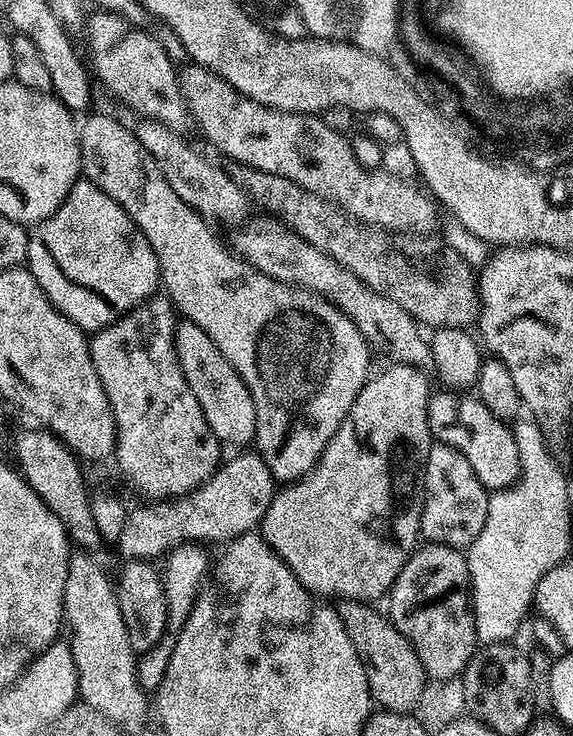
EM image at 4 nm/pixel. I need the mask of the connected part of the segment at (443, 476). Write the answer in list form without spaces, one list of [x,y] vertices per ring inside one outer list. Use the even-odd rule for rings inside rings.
[[[439,442],[433,443],[424,471],[420,536],[430,544],[467,549],[474,542],[474,538],[482,534],[482,526],[486,526],[489,495],[489,489],[484,487],[478,474],[474,474],[474,466],[470,466],[470,462],[461,452]]]

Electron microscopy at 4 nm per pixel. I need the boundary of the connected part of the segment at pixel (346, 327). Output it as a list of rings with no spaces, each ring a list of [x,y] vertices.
[[[92,116],[85,124],[79,125],[78,131],[80,133],[80,166],[83,175],[94,186],[98,186],[98,190],[110,194],[110,198],[114,198],[114,202],[118,202],[118,206],[122,206],[122,210],[126,210],[126,214],[130,214],[130,218],[138,226],[138,230],[142,230],[146,242],[150,242],[150,246],[158,258],[163,291],[168,299],[176,305],[177,313],[181,317],[193,320],[195,324],[202,326],[202,330],[206,330],[206,334],[210,334],[214,346],[218,346],[218,350],[222,350],[222,354],[226,354],[226,362],[230,362],[230,366],[234,366],[234,370],[238,370],[242,382],[250,390],[250,398],[254,398],[254,410],[256,411],[255,451],[260,453],[260,457],[266,462],[266,466],[270,466],[270,474],[281,485],[287,486],[301,480],[319,462],[321,454],[330,442],[330,438],[334,438],[338,426],[342,426],[342,422],[348,416],[350,406],[354,406],[358,394],[370,379],[368,367],[372,364],[374,352],[368,343],[368,339],[360,333],[358,326],[354,326],[354,322],[350,322],[346,313],[338,310],[326,297],[305,288],[270,278],[266,274],[262,274],[262,270],[250,266],[250,262],[242,259],[229,245],[228,249],[212,233],[213,225],[186,202],[182,202],[182,198],[178,198],[178,194],[174,194],[174,190],[170,186],[170,182],[166,182],[158,162],[154,162],[154,158],[148,153],[146,146],[142,146],[142,142],[138,142],[136,133],[131,127],[127,128],[126,125],[119,124],[112,116]]]

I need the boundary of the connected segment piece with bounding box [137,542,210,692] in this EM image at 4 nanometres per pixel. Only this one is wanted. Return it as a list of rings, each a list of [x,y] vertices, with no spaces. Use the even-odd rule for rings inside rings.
[[[200,542],[180,544],[167,553],[166,559],[163,561],[165,564],[164,568],[162,564],[162,579],[164,581],[164,597],[168,603],[168,632],[164,634],[162,639],[150,651],[143,653],[143,656],[137,661],[139,684],[147,692],[159,691],[161,682],[165,678],[166,668],[170,664],[170,657],[173,654],[174,646],[176,645],[176,636],[174,634],[179,633],[184,627],[188,616],[192,612],[192,607],[196,605],[202,591],[202,585],[209,579],[210,560],[208,564],[208,552],[204,548],[207,547]]]

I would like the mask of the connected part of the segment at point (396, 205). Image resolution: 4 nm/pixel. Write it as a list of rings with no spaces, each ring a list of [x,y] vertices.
[[[189,63],[179,69],[178,75],[189,117],[229,161],[290,179],[344,208],[354,218],[386,232],[435,233],[441,212],[437,201],[423,187],[415,188],[415,183],[407,179],[362,167],[354,156],[351,139],[343,132],[330,130],[319,115],[283,112],[254,102],[201,64]]]

